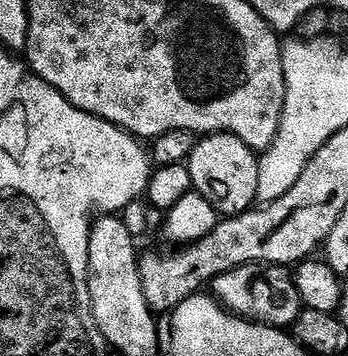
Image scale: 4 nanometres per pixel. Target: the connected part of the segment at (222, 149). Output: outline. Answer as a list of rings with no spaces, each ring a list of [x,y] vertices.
[[[223,133],[205,134],[190,153],[186,166],[192,190],[214,205],[217,216],[240,215],[243,211],[251,211],[257,202],[259,158],[257,152],[251,151],[238,137]]]

